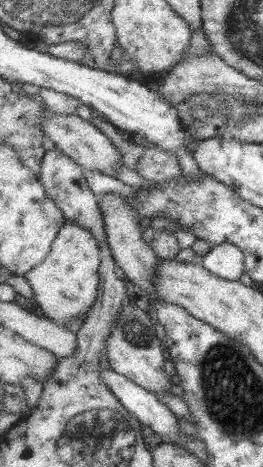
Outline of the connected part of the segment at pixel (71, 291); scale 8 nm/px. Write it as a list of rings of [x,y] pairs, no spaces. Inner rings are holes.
[[[67,220],[58,232],[49,256],[24,277],[34,291],[34,299],[47,318],[64,326],[91,311],[101,287],[100,267],[103,255],[97,237],[74,220]]]

